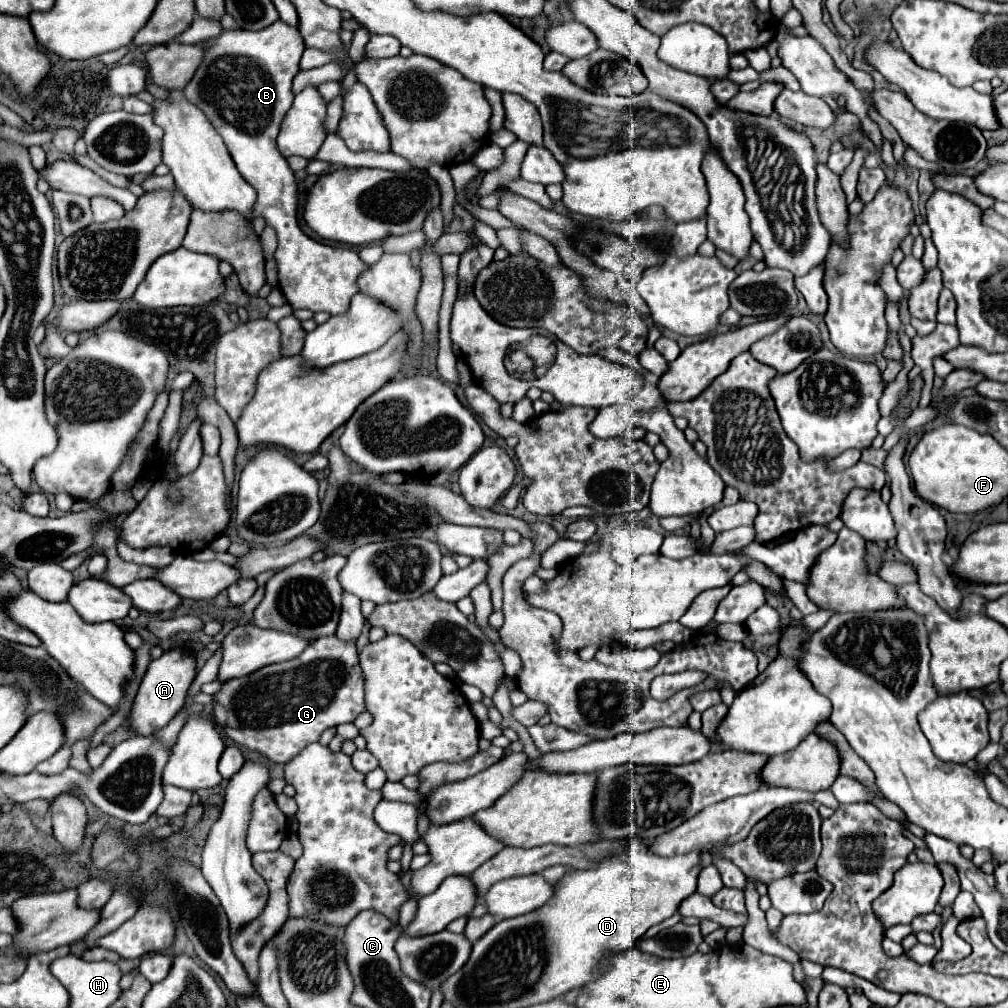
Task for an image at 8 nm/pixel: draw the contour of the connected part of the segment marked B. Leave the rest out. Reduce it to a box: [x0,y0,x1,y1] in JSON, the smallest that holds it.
[183,20,369,314]

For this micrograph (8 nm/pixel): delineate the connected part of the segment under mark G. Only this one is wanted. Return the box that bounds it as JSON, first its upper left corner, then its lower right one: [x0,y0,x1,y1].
[213,636,365,762]

